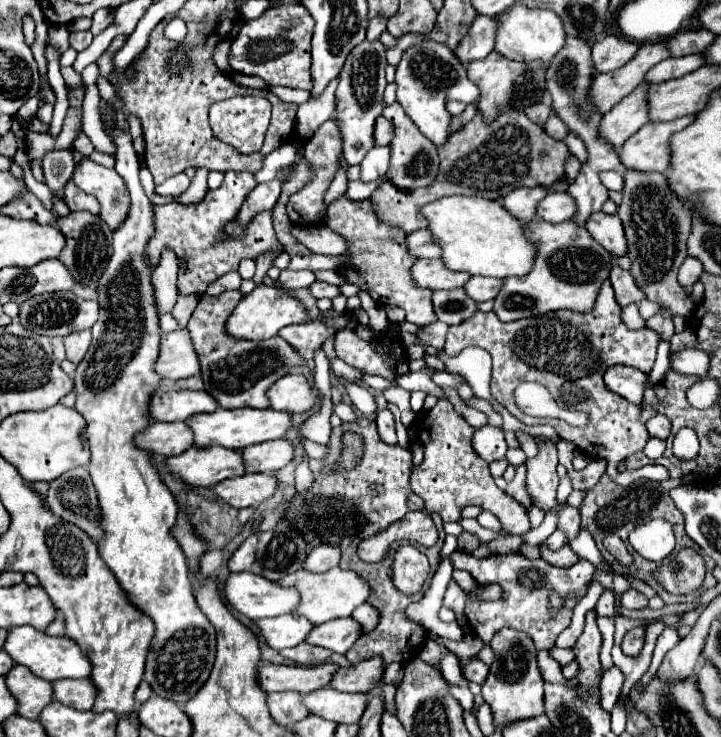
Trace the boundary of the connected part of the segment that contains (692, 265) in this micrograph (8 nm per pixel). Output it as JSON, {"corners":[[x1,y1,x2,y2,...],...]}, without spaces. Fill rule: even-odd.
{"corners":[[688,257,682,265,680,265,680,273,678,273,678,283,682,285,682,289,690,289,698,279,700,275,704,273,702,265,698,259,694,257]]}

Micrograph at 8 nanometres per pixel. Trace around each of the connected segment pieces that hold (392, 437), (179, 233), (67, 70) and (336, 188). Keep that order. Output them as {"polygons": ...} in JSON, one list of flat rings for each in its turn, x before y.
{"polygons":[[[380,409,376,413,376,425,378,425,378,435,384,439,388,445,398,443,396,431,394,431,394,415,388,409]],[[228,171,220,189,208,191,202,203,196,205,156,205,154,207,154,235,146,245,146,263,150,269,156,269,160,263,160,255,164,249,172,249,180,261,184,261,186,269,178,275,178,293,180,295,202,295,208,285,222,277,224,273,236,271,242,257,256,259,268,249,282,247,276,239,272,223,272,211,259,213,246,227,243,237,228,237,224,227,236,219,244,199,258,185,256,177,246,171]],[[72,66,62,67,60,71,69,88,84,90,84,82,82,77,74,71]],[[341,157,340,168,337,171,334,180,330,184,325,196,324,196,324,205,328,207,335,199,342,196,348,187,348,180,346,172,348,169,348,164,346,163,344,157]]]}

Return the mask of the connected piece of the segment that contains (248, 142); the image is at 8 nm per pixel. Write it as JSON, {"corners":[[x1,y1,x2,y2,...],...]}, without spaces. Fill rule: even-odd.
{"corners":[[232,97,210,107,210,127,220,141,234,145,240,153,254,153,260,151,264,143,270,123,270,109,272,105,264,97]]}

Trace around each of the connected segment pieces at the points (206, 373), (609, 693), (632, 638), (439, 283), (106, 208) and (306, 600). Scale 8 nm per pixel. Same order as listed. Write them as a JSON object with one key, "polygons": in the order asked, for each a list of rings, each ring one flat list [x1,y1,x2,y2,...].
{"polygons":[[[228,291,222,293,220,297,202,295,198,307,190,317,188,331,200,361,204,389,218,401,218,405,224,409,236,407,266,409,270,405,266,397,268,385,298,369,302,365,302,359,282,337,270,337,266,341,240,341,230,337,224,331,224,321,228,319,228,315,232,313,240,299,242,299,240,291]],[[614,665,610,671,606,671,604,679,602,679,602,707,606,711,612,711,612,705,616,703,618,695,620,695,620,689,622,689,622,681,624,681,624,675,622,671]],[[634,627,624,635,622,645,620,645,624,655,628,655,628,657,638,657,640,655,642,645,644,645,644,631,646,631,644,627]],[[418,259,412,269,412,281,422,289,456,289,462,287,470,275,450,271,442,265,442,259]],[[82,159,72,175,72,181,86,193,92,193,100,207,102,207,102,219,108,223,108,227,114,231,128,213,128,189,118,177,114,169,106,169,90,159]],[[332,567,326,573,308,573,304,569,290,573,288,577,280,579,278,585,284,587,294,587,300,593,300,605,296,607,296,613,304,615,308,621,312,621,312,625,322,625,330,619,338,619,338,617,350,617,350,613,366,603,368,595,370,595,370,587,366,585,366,581,362,577,358,577,352,571,344,571,340,567]]]}

